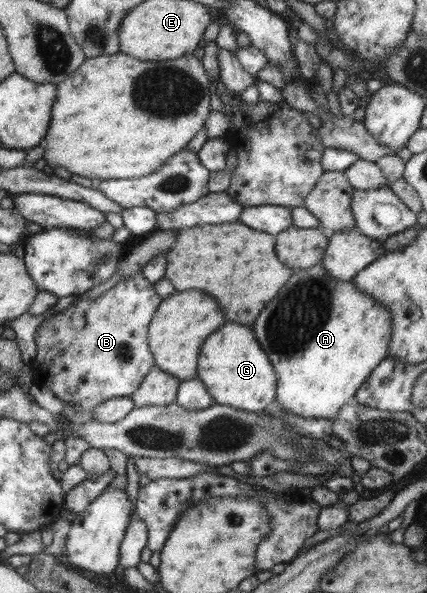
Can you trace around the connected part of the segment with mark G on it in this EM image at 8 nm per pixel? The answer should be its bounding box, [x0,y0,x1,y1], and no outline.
[197,323,278,412]

